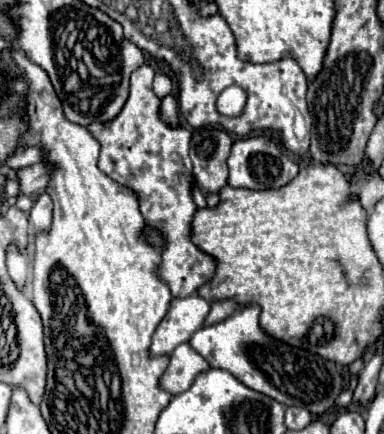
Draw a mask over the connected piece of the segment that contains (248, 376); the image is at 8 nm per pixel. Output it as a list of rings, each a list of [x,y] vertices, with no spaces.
[[[250,306],[218,324],[204,326],[190,338],[190,346],[208,360],[212,368],[230,372],[248,388],[262,392],[284,406],[304,406],[312,414],[322,414],[328,410],[342,390],[342,376],[334,362],[322,356],[292,348],[264,330],[258,324],[260,306]]]

